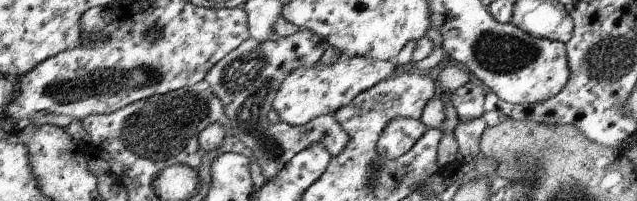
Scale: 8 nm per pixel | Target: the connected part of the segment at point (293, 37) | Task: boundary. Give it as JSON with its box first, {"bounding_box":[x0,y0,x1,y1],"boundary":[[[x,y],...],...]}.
{"bounding_box":[203,16,349,181],"boundary":[[[281,16],[276,19],[273,39],[262,43],[247,38],[230,51],[203,78],[211,93],[221,102],[227,125],[237,139],[250,149],[264,181],[272,179],[298,151],[310,143],[322,143],[330,156],[336,156],[348,143],[349,136],[342,131],[332,115],[316,117],[301,125],[288,122],[270,123],[267,117],[276,89],[290,71],[310,67],[320,60],[326,43],[318,35],[287,23]]]}

